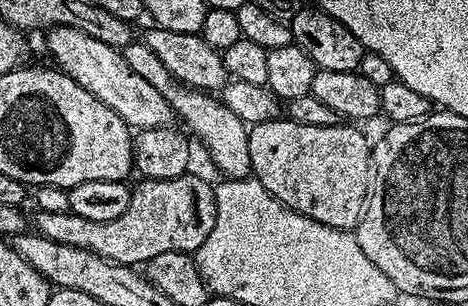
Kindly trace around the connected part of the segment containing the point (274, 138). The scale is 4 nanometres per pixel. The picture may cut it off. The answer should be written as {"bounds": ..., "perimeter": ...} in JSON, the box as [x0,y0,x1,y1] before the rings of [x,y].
{"bounds":[251,119,372,230],"perimeter":[[[287,119],[251,126],[251,176],[286,207],[326,227],[355,230],[368,200],[372,167],[372,145],[360,129],[352,123],[306,127]]]}

